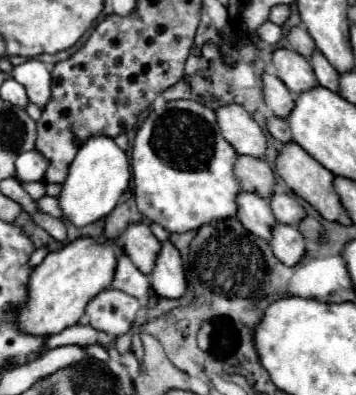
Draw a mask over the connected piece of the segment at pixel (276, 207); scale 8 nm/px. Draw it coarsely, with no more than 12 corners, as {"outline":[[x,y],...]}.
{"outline":[[273,193],[271,211],[279,223],[297,225],[305,217],[291,195]]}

